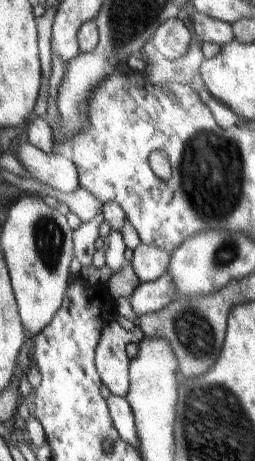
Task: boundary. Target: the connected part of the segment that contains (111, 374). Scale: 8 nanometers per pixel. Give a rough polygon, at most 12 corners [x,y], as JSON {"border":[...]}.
{"border":[[106,324],[95,350],[98,376],[110,394],[129,389],[126,345],[139,334]]}

